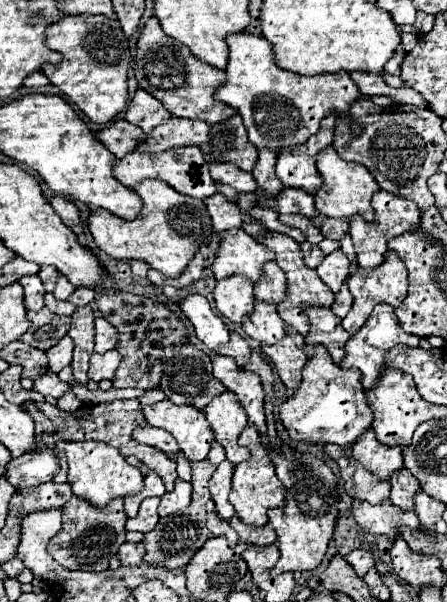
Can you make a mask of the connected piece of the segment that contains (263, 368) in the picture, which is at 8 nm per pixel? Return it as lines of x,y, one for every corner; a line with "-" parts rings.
252,350
252,356
250,356
250,360
244,364
244,368
246,368
246,370
250,370
250,372
256,372
256,374
260,376
262,386
264,386
264,392
272,392
274,374
272,374
270,364
262,358
262,354
260,354
260,352

